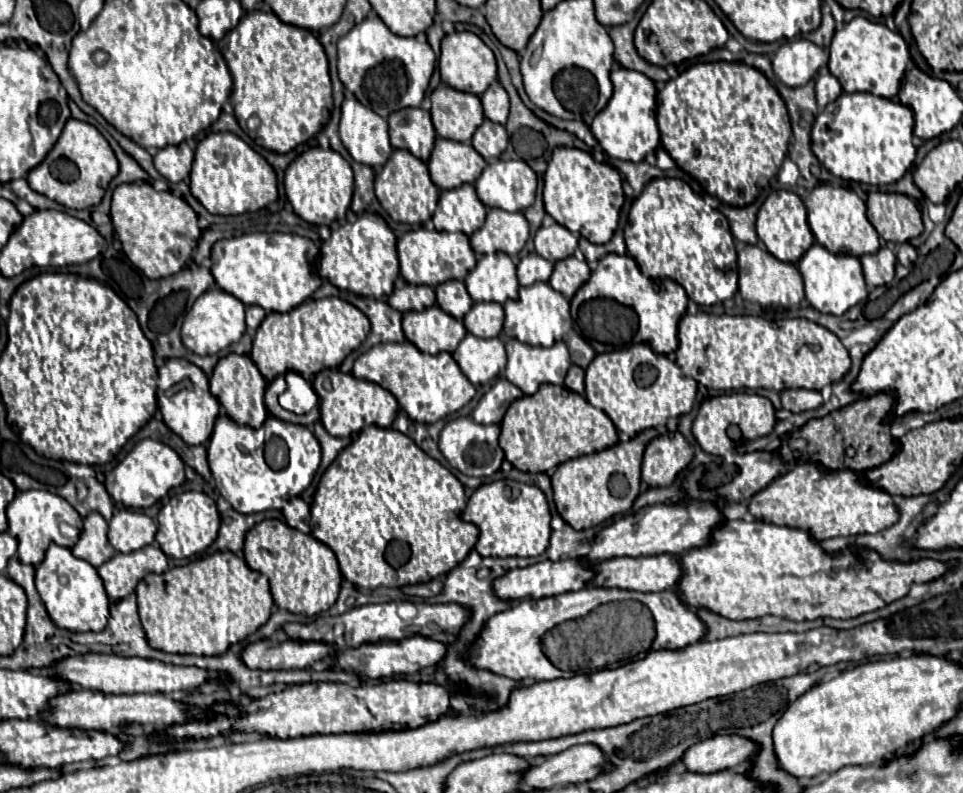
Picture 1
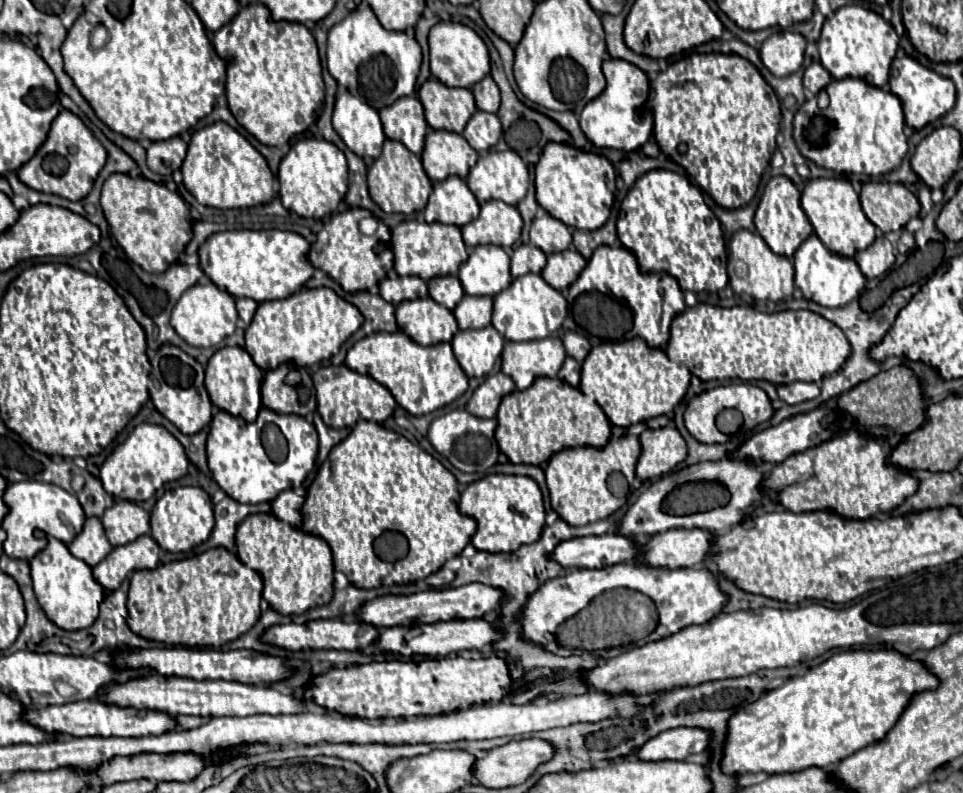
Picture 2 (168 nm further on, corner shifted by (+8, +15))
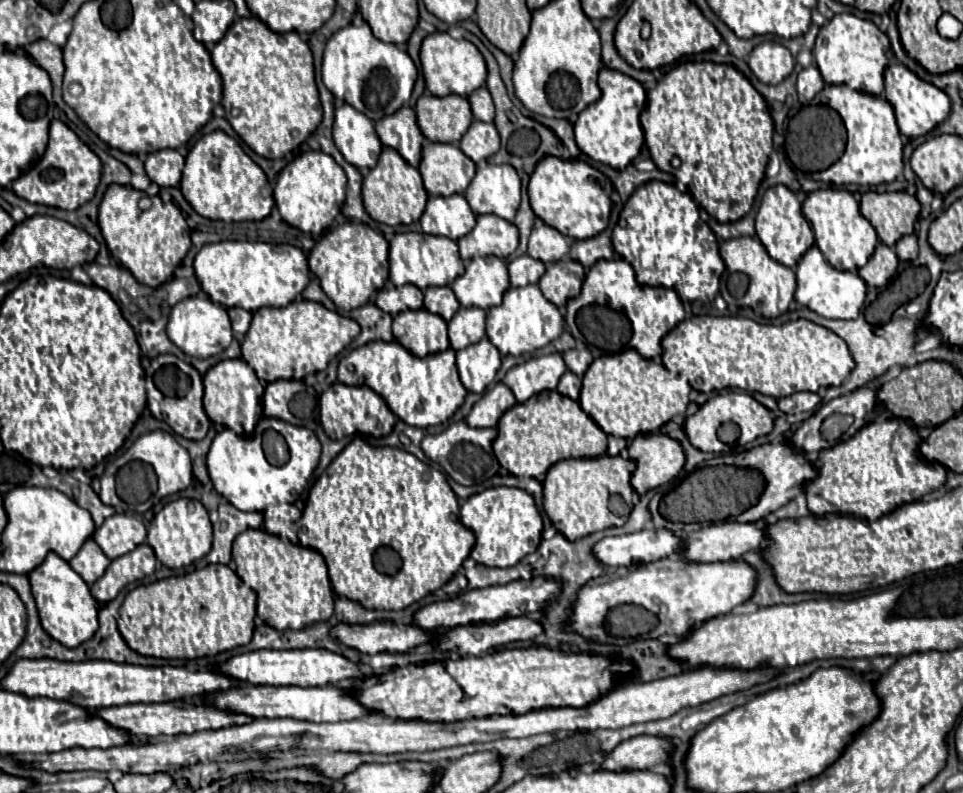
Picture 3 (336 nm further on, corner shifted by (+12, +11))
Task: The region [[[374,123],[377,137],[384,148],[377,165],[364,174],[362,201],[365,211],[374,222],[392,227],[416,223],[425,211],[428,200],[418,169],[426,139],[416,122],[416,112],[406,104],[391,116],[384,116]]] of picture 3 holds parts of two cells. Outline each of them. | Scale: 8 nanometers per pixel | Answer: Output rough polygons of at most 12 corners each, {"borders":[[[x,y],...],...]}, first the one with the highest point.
{"borders":[[[409,105],[374,121],[383,147],[420,166],[426,139]],[[384,147],[365,172],[371,219],[416,223],[427,200],[419,169]]]}

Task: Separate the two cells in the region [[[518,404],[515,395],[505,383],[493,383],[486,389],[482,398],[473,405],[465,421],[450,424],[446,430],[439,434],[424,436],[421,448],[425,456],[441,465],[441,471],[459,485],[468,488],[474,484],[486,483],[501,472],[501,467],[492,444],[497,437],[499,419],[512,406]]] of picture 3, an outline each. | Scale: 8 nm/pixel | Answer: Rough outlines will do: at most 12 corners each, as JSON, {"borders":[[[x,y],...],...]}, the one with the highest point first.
{"borders":[[[503,381],[493,383],[465,421],[473,428],[496,428],[515,404]],[[467,421],[424,436],[425,456],[468,488],[501,472],[496,428]]]}

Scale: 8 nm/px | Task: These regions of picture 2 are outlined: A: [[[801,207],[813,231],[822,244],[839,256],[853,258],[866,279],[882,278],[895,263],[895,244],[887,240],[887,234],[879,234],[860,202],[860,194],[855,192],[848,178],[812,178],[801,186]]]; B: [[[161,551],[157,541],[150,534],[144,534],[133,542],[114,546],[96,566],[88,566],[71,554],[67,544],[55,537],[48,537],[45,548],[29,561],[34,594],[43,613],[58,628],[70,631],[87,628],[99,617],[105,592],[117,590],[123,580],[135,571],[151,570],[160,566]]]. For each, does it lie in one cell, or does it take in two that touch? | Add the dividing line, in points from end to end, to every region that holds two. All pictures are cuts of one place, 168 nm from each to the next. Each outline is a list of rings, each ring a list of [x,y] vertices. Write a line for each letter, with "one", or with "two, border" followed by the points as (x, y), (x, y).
A: two, border (878, 235), (869, 245), (859, 249), (853, 257)
B: two, border (92, 566), (91, 573), (94, 579), (105, 591)

